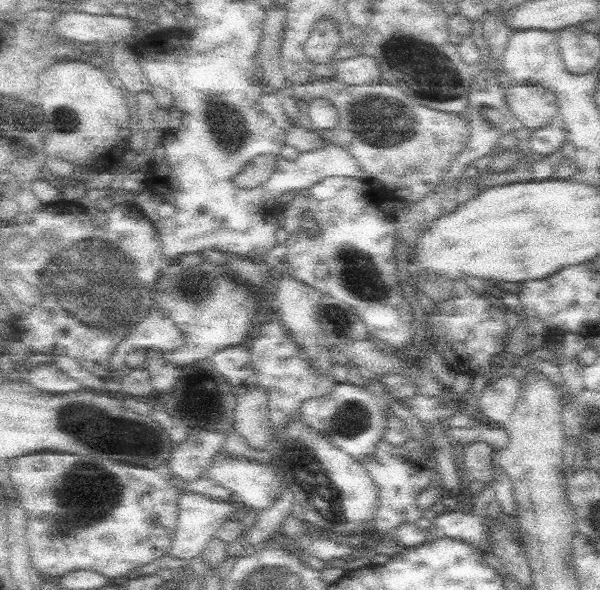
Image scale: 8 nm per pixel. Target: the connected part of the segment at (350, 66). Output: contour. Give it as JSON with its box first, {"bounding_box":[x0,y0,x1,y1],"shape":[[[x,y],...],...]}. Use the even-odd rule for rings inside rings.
{"bounding_box":[335,54,382,86],"shape":[[[365,54],[339,62],[335,68],[335,76],[351,86],[382,82],[379,61]]]}

